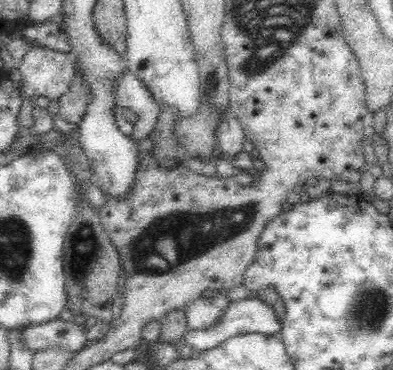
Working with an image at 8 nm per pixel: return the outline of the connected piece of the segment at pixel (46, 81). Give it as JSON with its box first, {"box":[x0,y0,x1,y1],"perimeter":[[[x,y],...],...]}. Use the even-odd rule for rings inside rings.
{"box":[18,43,75,100],"perimeter":[[[31,43],[28,54],[23,56],[18,69],[22,74],[21,82],[26,85],[32,95],[37,97],[45,96],[51,100],[58,100],[58,98],[65,94],[74,79],[75,62],[71,57],[64,52],[55,51],[48,47]]]}

